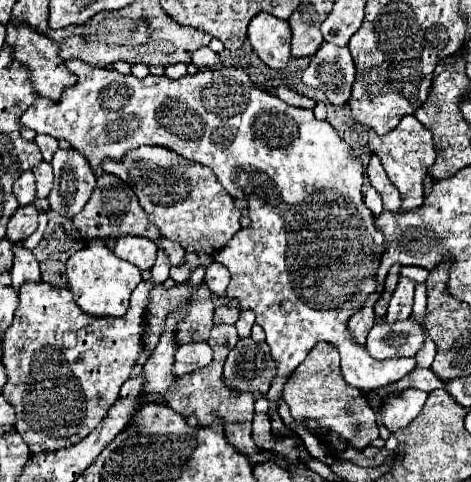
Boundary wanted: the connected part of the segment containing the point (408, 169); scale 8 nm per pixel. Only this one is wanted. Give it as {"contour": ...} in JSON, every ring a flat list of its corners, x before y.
{"contour":[[407,115,393,131,389,131,383,137,377,135,373,129,369,129,369,149,381,159,387,177,399,189,403,197,403,211,411,211,423,205,423,177,427,175,427,169,435,161,431,133,413,115]]}

